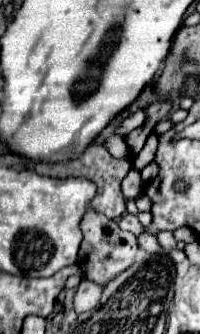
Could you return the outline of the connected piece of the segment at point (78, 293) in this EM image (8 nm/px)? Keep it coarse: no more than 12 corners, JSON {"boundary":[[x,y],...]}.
{"boundary":[[82,279],[74,291],[74,311],[84,313],[100,301],[102,287]]}

